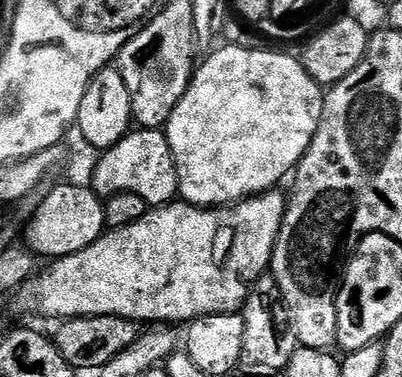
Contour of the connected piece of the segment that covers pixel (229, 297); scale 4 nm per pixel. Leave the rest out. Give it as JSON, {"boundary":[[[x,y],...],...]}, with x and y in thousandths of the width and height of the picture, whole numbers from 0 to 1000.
{"boundary":[[[694,499],[642,512],[634,523],[617,523],[607,533],[590,533],[582,544],[555,549],[500,549],[465,538],[420,538],[381,552],[361,576],[343,581],[343,592],[323,592],[323,602],[303,602],[286,613],[261,615],[259,626],[204,668],[172,682],[152,682],[127,695],[129,716],[122,724],[92,721],[80,743],[62,748],[47,769],[50,809],[80,830],[102,830],[109,841],[149,841],[177,846],[184,841],[311,841],[341,857],[465,857],[493,841],[510,841],[525,830],[585,830],[617,796],[622,769],[639,753],[637,745],[674,706],[677,666],[687,658],[687,637],[706,589],[706,562],[716,557],[709,515],[697,515]]]}

